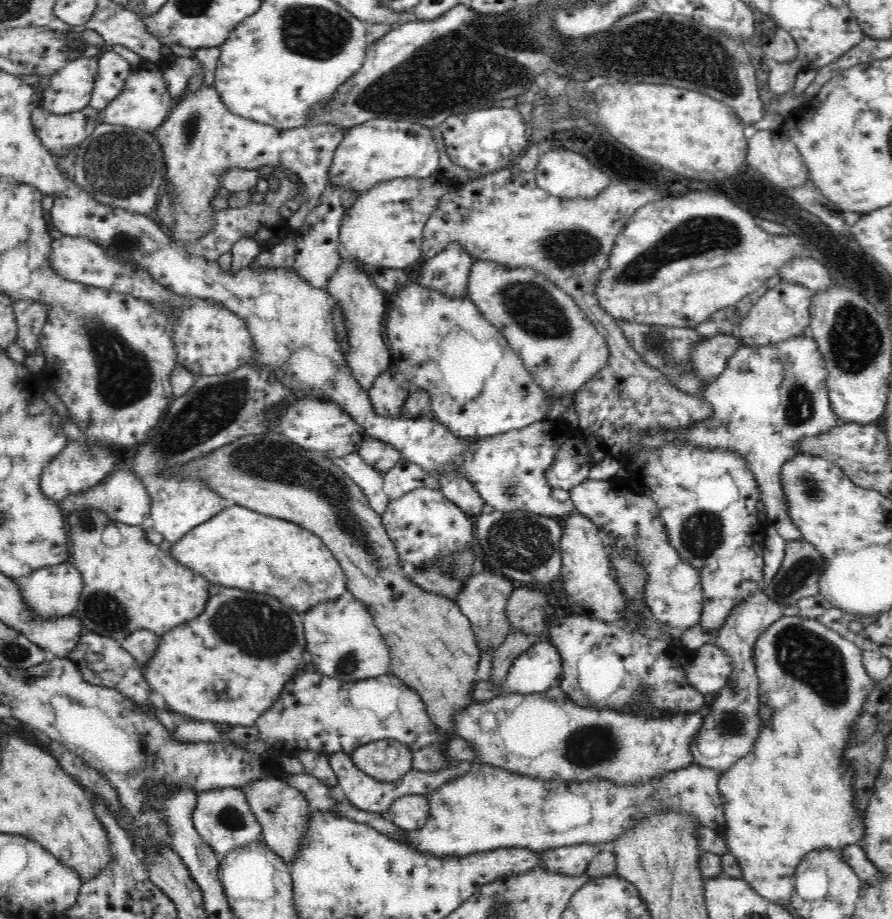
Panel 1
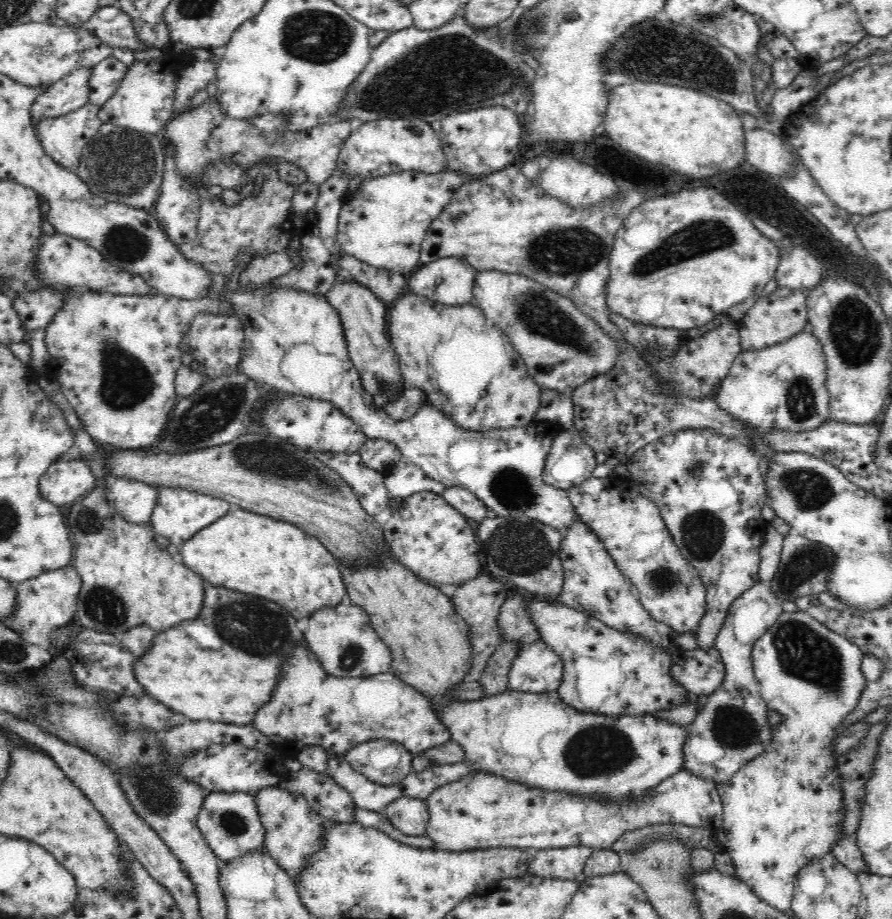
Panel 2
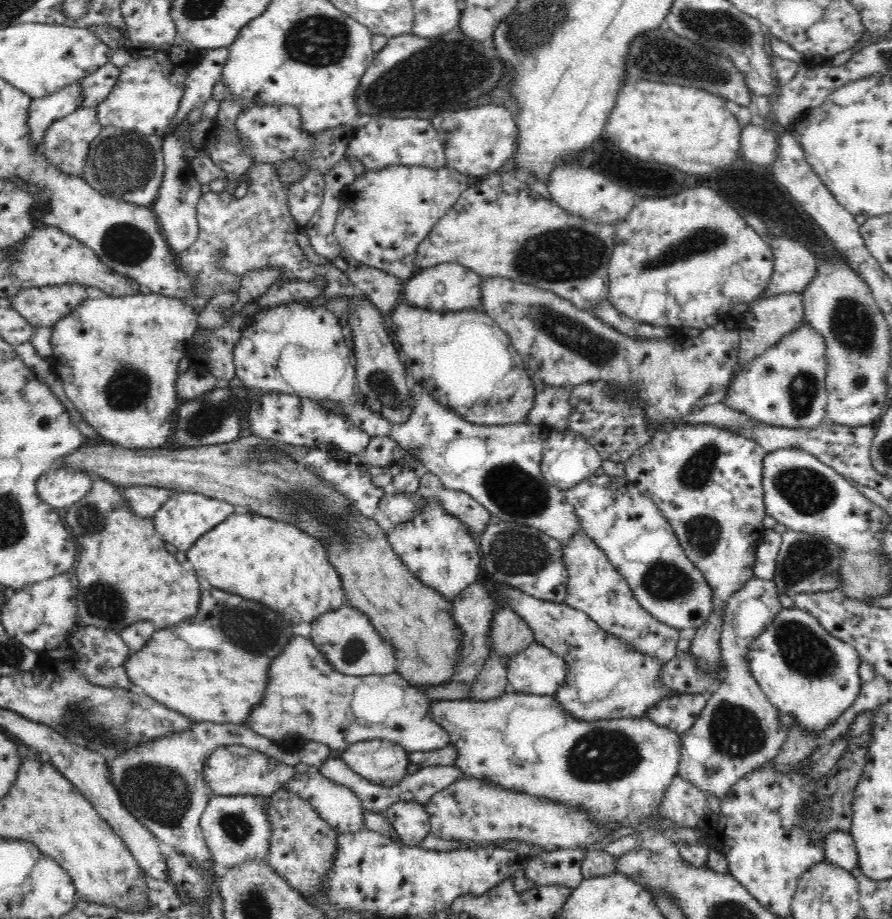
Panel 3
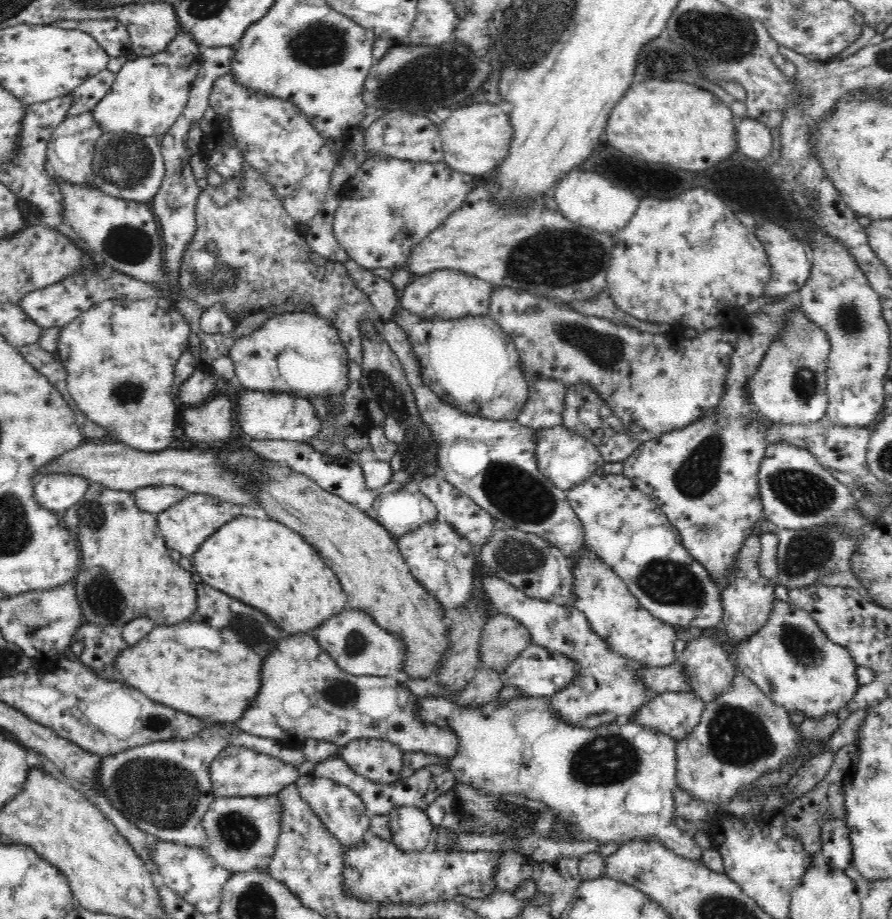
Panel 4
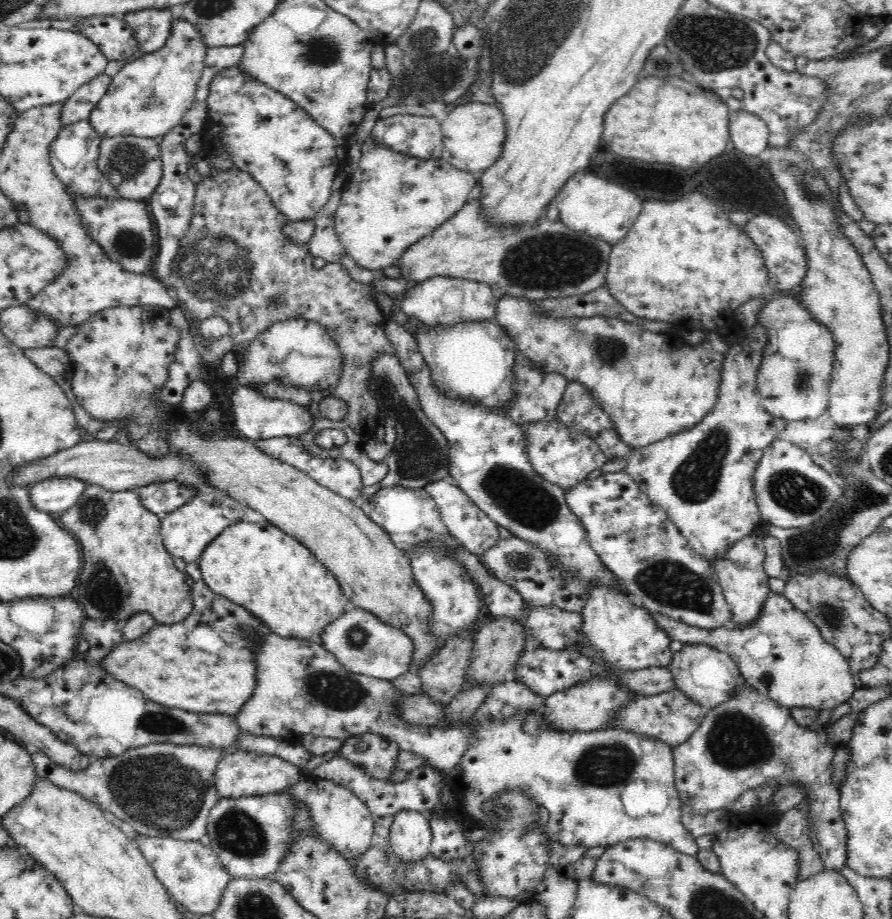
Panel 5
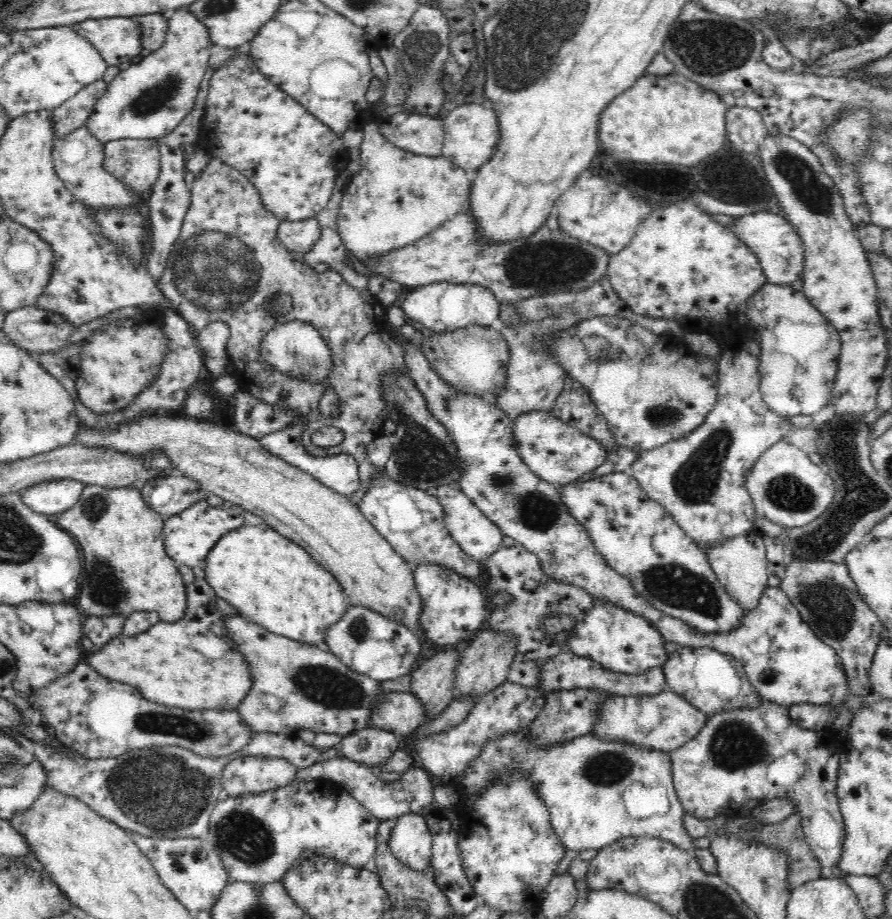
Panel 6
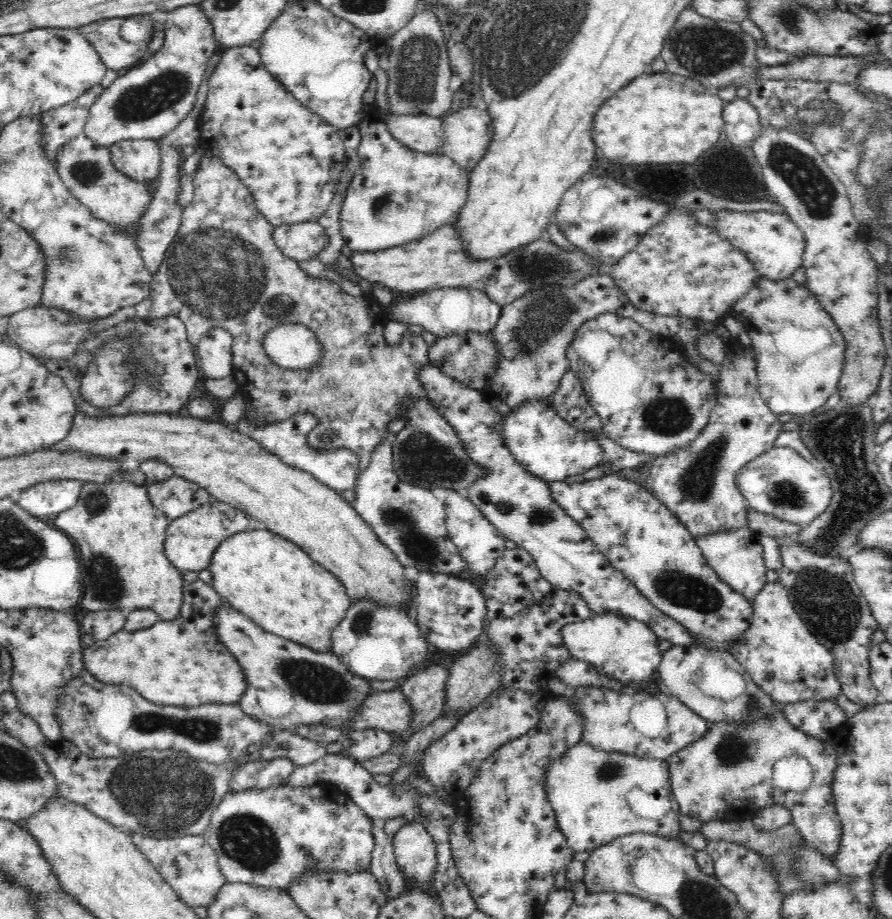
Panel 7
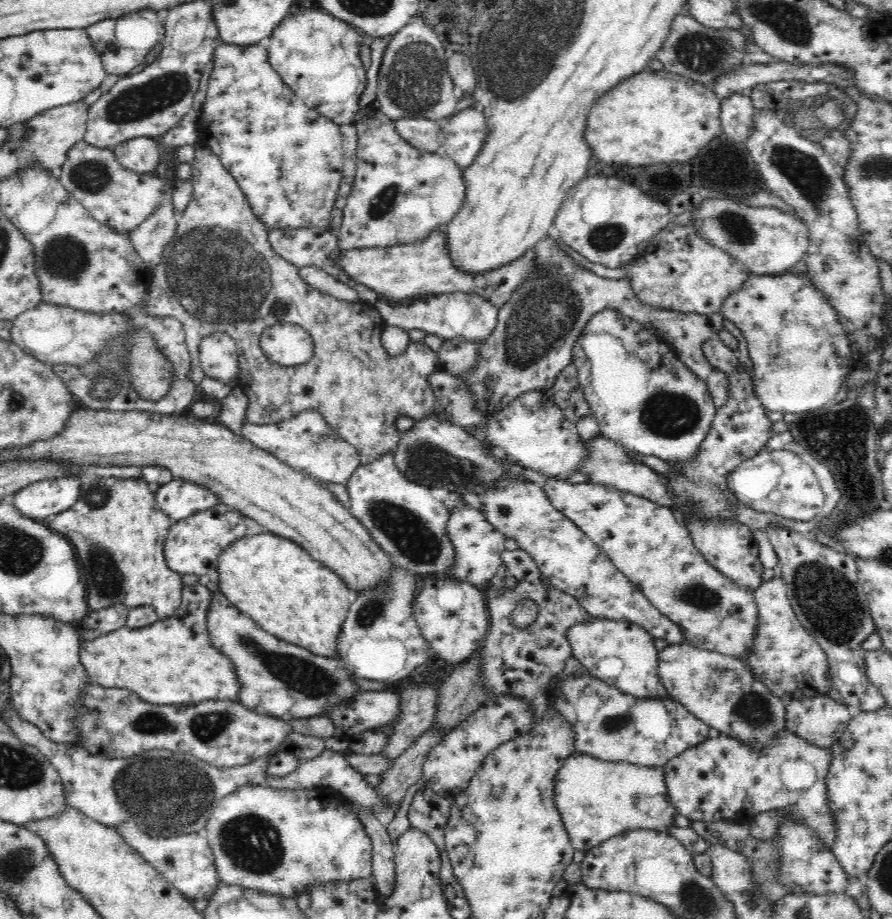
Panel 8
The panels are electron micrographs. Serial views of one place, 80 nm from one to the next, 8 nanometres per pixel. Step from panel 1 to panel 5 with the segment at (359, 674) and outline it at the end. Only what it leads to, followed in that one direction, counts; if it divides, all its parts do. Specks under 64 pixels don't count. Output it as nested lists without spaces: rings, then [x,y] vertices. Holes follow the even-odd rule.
[[[349,607],[322,630],[319,640],[324,648],[334,654],[340,664],[354,673],[368,674],[371,678],[394,680],[410,671],[414,643],[406,631],[384,623],[370,611]]]

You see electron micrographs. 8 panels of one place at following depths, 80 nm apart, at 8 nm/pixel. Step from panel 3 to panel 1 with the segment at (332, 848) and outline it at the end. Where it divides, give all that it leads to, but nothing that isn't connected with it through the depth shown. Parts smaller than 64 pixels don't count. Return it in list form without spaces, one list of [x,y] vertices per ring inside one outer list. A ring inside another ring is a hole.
[[[275,774],[270,777],[260,778],[252,784],[241,787],[248,799],[250,808],[260,821],[263,828],[263,842],[265,842],[286,864],[292,869],[294,860],[298,858],[302,840],[310,826],[312,809],[306,797],[300,791],[292,788],[285,779]]]

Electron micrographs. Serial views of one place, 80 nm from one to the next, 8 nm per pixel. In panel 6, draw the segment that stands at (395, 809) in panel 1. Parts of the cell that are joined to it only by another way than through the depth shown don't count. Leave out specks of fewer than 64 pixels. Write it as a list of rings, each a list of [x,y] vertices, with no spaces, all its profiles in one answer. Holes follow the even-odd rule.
[[[408,813],[397,817],[388,843],[404,866],[424,873],[431,864],[433,837],[422,814]]]

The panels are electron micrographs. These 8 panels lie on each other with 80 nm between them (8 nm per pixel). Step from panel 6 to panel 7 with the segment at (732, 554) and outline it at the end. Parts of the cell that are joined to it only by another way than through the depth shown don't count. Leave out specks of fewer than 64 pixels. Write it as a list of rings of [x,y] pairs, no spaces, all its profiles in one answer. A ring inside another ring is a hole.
[[[748,526],[737,529],[720,529],[713,533],[712,536],[702,536],[702,538],[696,539],[698,547],[702,550],[708,564],[718,573],[722,582],[753,602],[756,594],[767,583],[764,548],[758,542],[759,534]]]

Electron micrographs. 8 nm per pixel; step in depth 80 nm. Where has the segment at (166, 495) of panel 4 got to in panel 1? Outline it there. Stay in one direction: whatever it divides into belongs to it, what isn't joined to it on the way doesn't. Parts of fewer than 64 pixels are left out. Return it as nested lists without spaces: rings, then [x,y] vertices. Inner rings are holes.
[[[119,467],[112,475],[108,476],[104,482],[100,482],[88,488],[88,490],[82,490],[78,494],[70,494],[68,498],[64,498],[61,502],[60,511],[63,514],[70,514],[73,510],[90,507],[98,509],[106,515],[110,515],[114,521],[122,522],[130,526],[140,526],[148,524],[148,518],[150,516],[150,495],[146,490],[146,485],[142,483],[142,480],[134,475],[130,471],[124,470]]]

